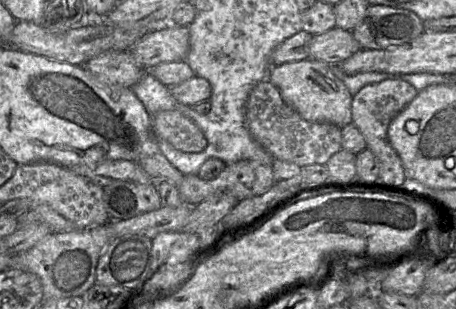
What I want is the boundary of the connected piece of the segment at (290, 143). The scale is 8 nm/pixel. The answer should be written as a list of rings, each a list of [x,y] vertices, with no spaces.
[[[267,79],[255,85],[249,93],[246,122],[252,138],[270,152],[274,159],[291,162],[299,167],[326,164],[332,155],[343,149],[339,126],[303,119],[283,101],[279,90]]]

